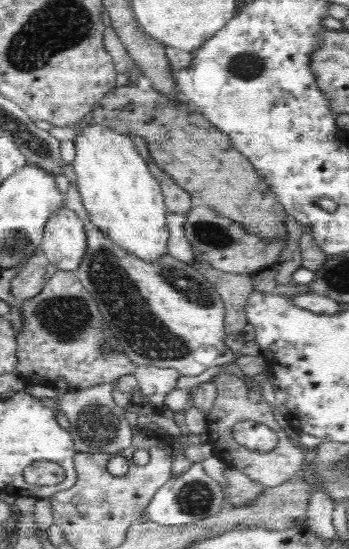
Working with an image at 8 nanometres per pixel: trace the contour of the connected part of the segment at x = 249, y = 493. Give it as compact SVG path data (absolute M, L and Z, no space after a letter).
M228 468L223 472L223 475L227 482L225 486L225 498L232 507L249 503L259 494L262 494L265 487L238 469Z

